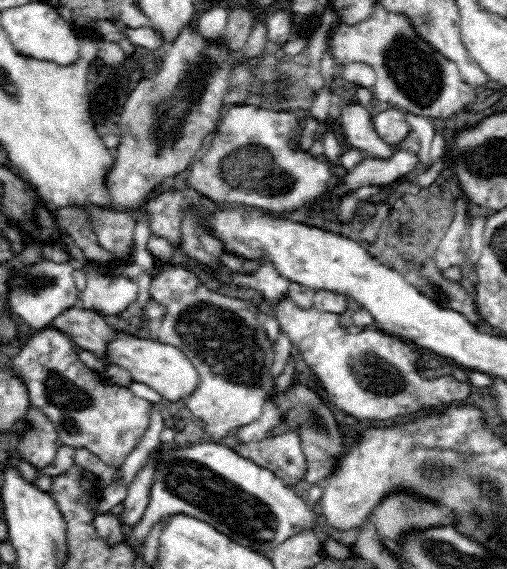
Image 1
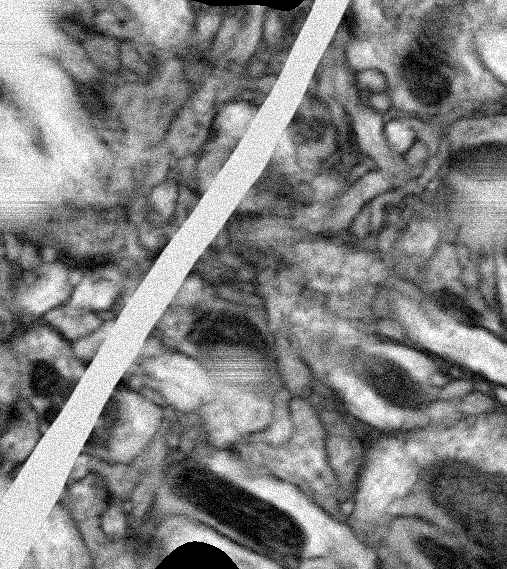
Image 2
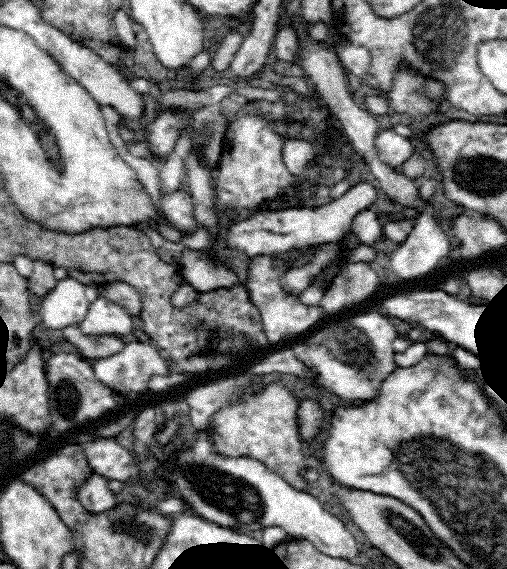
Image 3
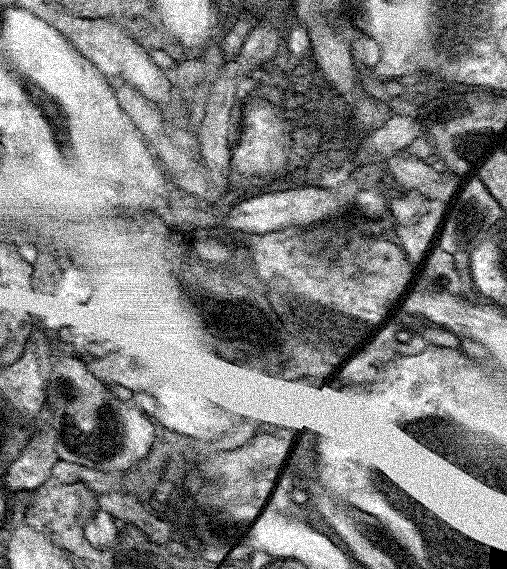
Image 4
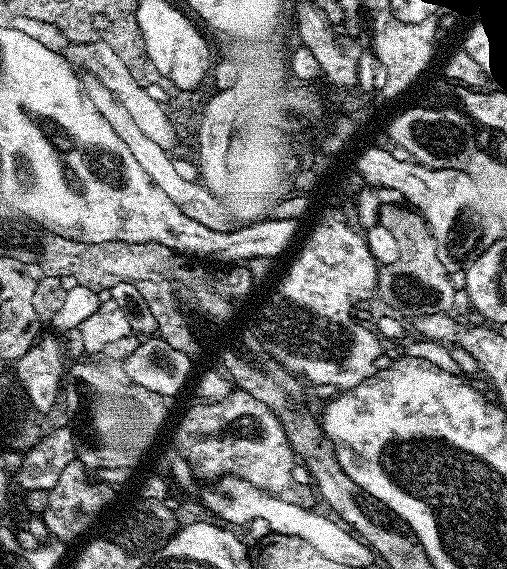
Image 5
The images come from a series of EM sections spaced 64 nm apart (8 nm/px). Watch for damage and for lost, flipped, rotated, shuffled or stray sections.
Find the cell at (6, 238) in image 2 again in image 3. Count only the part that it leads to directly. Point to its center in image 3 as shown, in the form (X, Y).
(24, 265)

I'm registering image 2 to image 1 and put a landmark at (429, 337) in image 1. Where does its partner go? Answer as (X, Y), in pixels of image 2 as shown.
(459, 354)

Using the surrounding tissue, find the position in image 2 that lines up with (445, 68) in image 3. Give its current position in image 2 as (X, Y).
(448, 61)

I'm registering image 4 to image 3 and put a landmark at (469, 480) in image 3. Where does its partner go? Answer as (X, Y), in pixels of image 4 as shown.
(473, 459)

